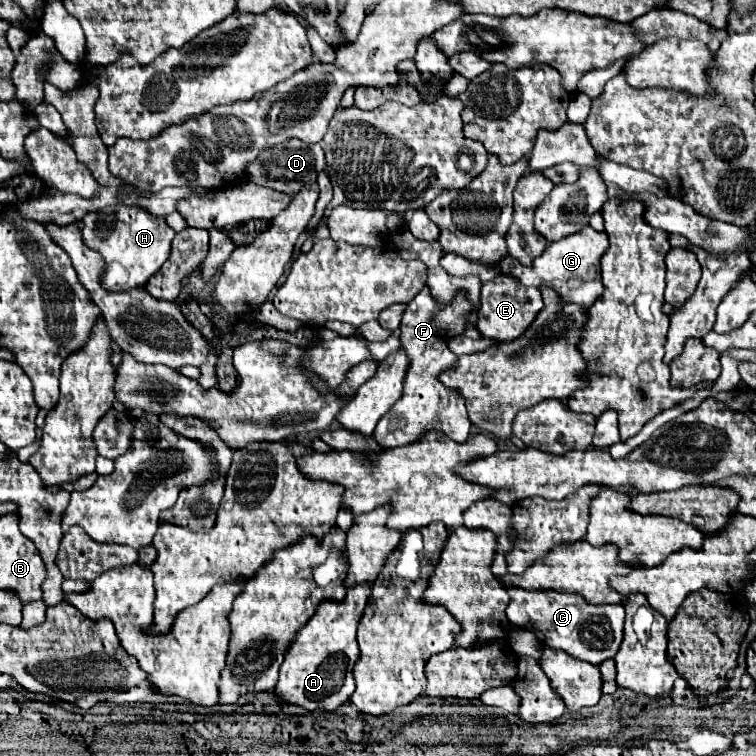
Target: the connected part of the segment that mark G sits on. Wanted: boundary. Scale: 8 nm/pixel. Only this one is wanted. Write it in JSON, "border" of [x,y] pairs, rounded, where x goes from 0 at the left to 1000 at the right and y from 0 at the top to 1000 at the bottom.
{"border":[[[775,298],[775,303],[767,303],[767,308],[728,321],[725,329],[709,345],[704,345],[704,353],[693,353],[685,345],[677,345],[677,340],[667,340],[661,345],[661,358],[685,366],[693,377],[714,380],[717,374],[722,374],[730,382],[735,382],[746,398],[780,406],[799,385],[794,366],[794,343],[802,335],[802,329],[804,311],[799,306],[786,306],[780,298]]]}

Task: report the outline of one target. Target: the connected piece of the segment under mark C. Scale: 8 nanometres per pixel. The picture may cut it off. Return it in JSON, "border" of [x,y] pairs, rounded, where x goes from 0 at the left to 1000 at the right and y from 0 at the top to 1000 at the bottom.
{"border":[[[669,776],[669,782],[675,787],[675,798],[669,803],[672,821],[690,832],[709,835],[709,840],[714,840],[712,845],[722,840],[722,853],[786,880],[794,880],[796,874],[815,866],[825,829],[823,800],[780,800],[765,784],[746,784],[733,779],[696,782],[688,776]]]}

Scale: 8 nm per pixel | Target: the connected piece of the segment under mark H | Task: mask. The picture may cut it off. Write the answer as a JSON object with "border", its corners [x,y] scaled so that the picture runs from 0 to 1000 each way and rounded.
{"border":[[[164,245],[156,255],[159,269],[132,279],[122,279],[108,290],[111,321],[138,337],[140,356],[135,364],[135,377],[143,385],[169,385],[177,380],[190,380],[196,366],[201,366],[222,343],[225,321],[233,311],[233,306],[220,298],[220,287],[204,287],[185,271],[167,271],[164,261],[169,261],[172,255],[185,258],[190,253],[177,250],[175,245]]]}

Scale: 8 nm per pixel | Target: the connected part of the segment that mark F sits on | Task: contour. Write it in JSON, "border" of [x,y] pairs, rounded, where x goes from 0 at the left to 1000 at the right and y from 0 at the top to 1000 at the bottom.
{"border":[[[561,380],[548,398],[537,406],[537,414],[532,419],[532,430],[529,430],[529,448],[532,448],[532,459],[537,462],[540,472],[542,472],[542,485],[537,493],[537,504],[534,504],[534,520],[532,525],[519,536],[519,541],[500,557],[497,567],[495,567],[495,578],[497,583],[503,583],[503,589],[508,589],[508,594],[519,594],[519,591],[529,591],[532,586],[548,586],[550,581],[556,581],[563,570],[585,570],[590,573],[595,581],[614,586],[622,575],[622,557],[619,557],[619,544],[614,536],[614,525],[603,517],[590,512],[579,499],[598,488],[603,480],[603,470],[595,464],[593,459],[593,448],[606,446],[616,438],[624,414],[624,398],[619,396],[619,388],[606,385],[598,396],[598,401],[593,403],[582,403],[582,398],[577,398],[577,393],[571,393],[569,382]]]}

